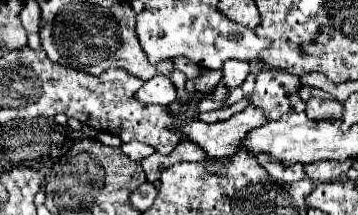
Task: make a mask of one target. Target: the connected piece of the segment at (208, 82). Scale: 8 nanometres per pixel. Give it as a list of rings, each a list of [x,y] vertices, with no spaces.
[[[206,69],[200,77],[186,81],[186,89],[188,89],[188,93],[204,93],[204,95],[206,93],[214,93],[214,89],[220,83],[220,79],[222,79],[220,71]]]

